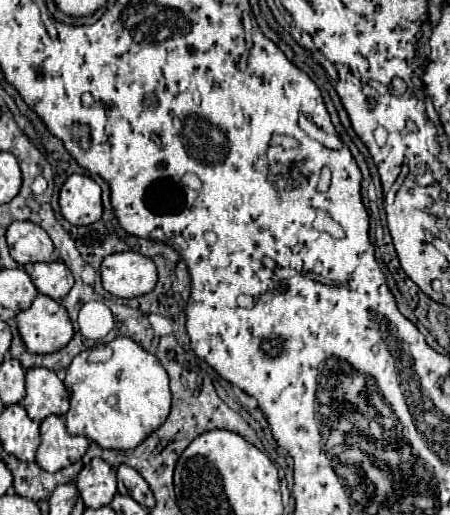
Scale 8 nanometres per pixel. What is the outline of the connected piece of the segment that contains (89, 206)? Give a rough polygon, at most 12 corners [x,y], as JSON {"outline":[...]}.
{"outline":[[73,173],[59,191],[71,225],[101,219],[101,187]]}

